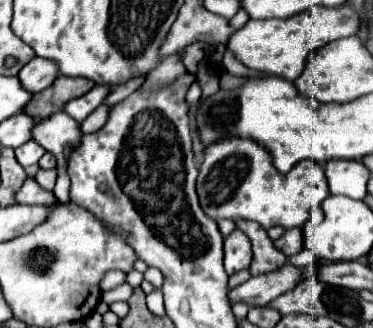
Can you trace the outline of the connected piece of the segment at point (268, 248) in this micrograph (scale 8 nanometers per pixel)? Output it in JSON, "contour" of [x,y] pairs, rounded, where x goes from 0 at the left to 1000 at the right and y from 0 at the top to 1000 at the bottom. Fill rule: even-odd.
{"contour":[[[638,668],[633,692],[649,698],[676,735],[676,765],[681,765],[676,808],[670,808],[676,838],[697,838],[697,832],[718,832],[718,826],[751,820],[767,802],[767,777],[756,777],[735,753],[735,741],[724,735],[724,723],[713,716],[713,704],[702,698],[697,680]]]}

